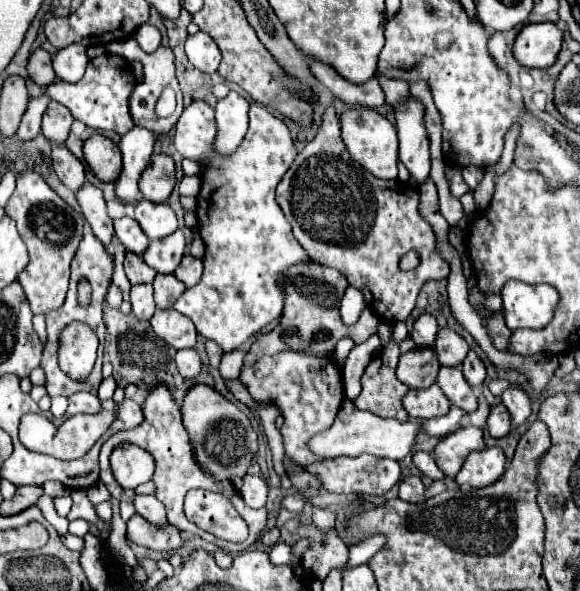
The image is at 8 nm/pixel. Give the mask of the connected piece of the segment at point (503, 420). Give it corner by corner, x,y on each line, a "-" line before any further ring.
496,404
492,406
490,410
490,416
488,416
488,430
494,438
504,438
510,434
510,414
506,412
506,406
504,404

